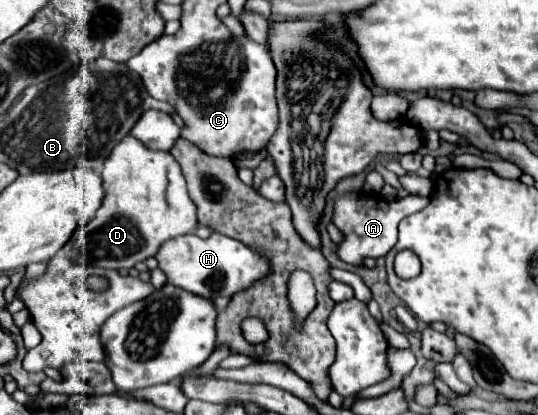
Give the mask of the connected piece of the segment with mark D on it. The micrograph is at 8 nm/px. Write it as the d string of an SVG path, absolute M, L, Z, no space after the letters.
M128 133L106 159L100 177L106 195L88 225L76 229L72 261L104 269L130 269L154 257L164 241L194 233L198 227L196 205L186 191L178 161L170 153L150 149Z

